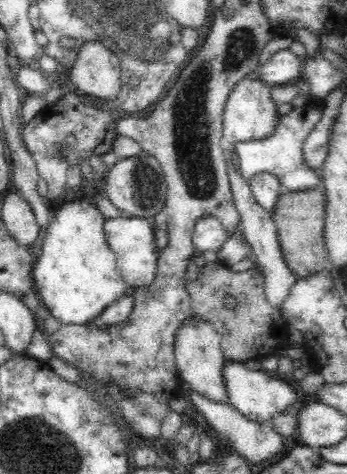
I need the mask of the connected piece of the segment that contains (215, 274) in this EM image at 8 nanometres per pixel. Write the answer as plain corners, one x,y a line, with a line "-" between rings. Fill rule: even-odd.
218,261
209,262
199,268
195,281
189,281
188,276
186,278
185,288
190,297
193,317
201,318
201,321
209,323
219,333
222,351
227,361
245,364
256,356
278,355
284,347
289,345
289,327
283,321
283,317
281,317
280,308
273,307
266,299
263,278
264,276
259,267
254,266
252,269
243,272
233,272
229,267
221,265
-
228,295
237,299
235,308
227,308
225,306
225,298

